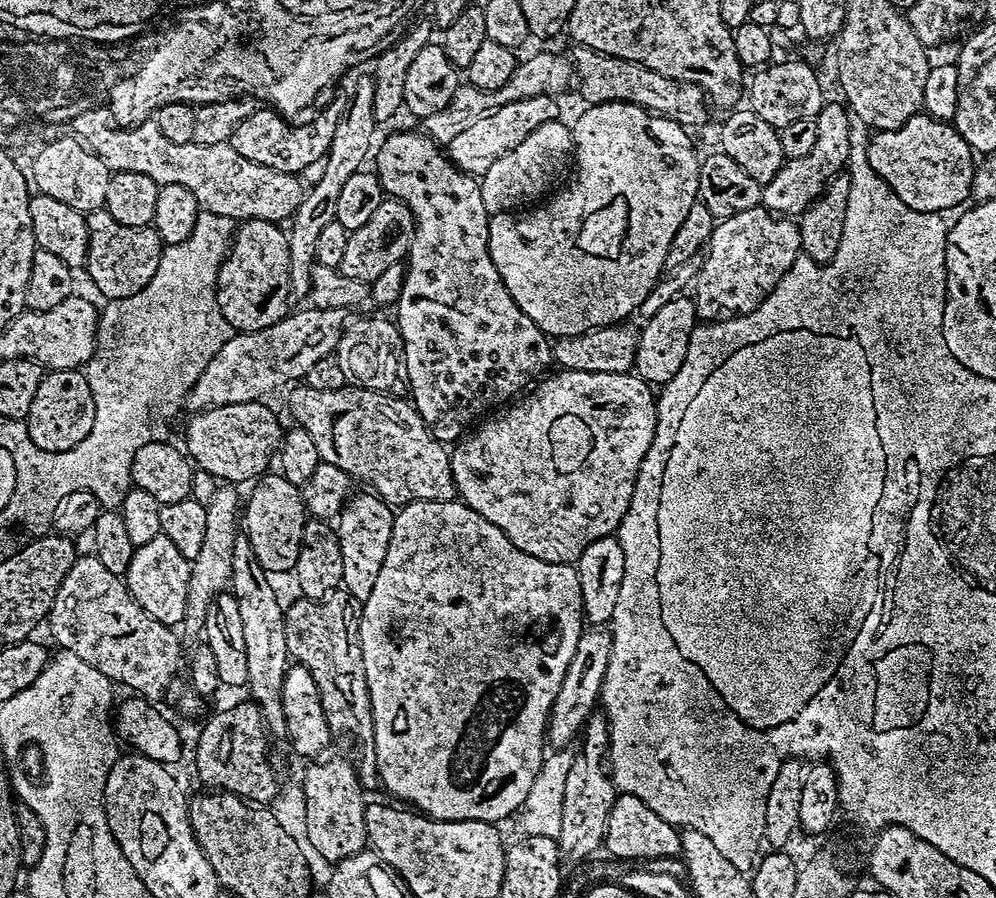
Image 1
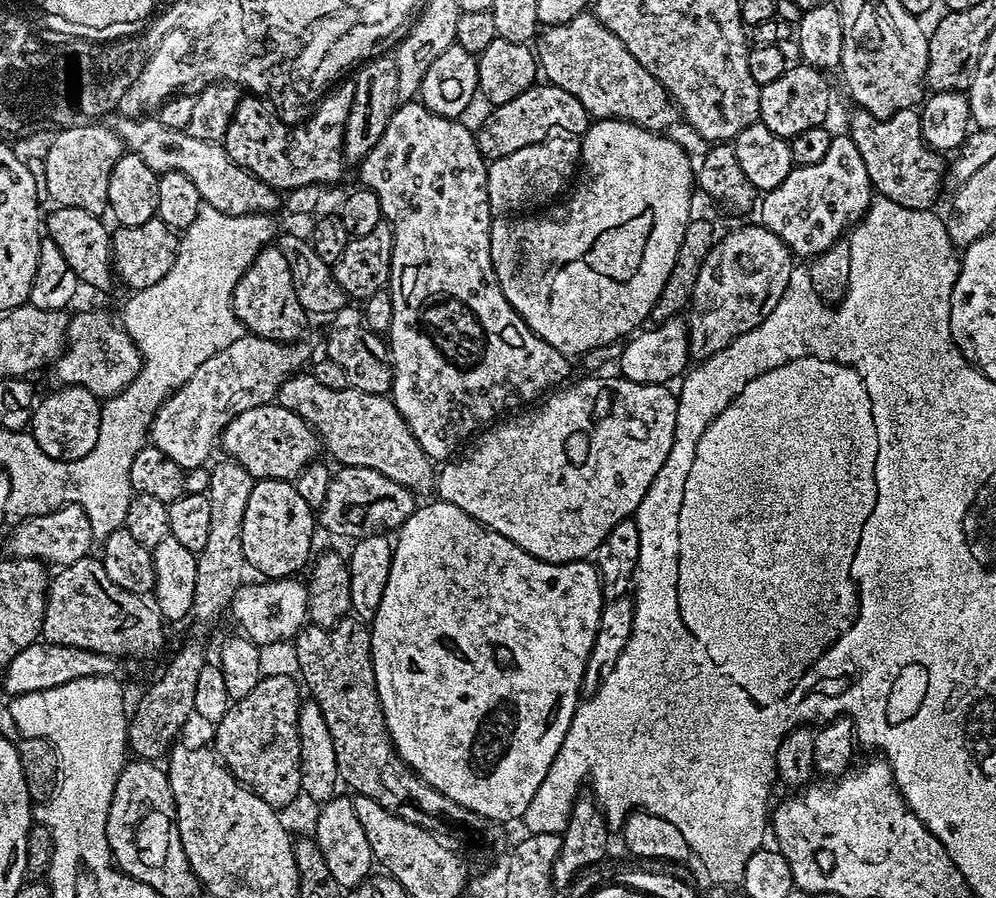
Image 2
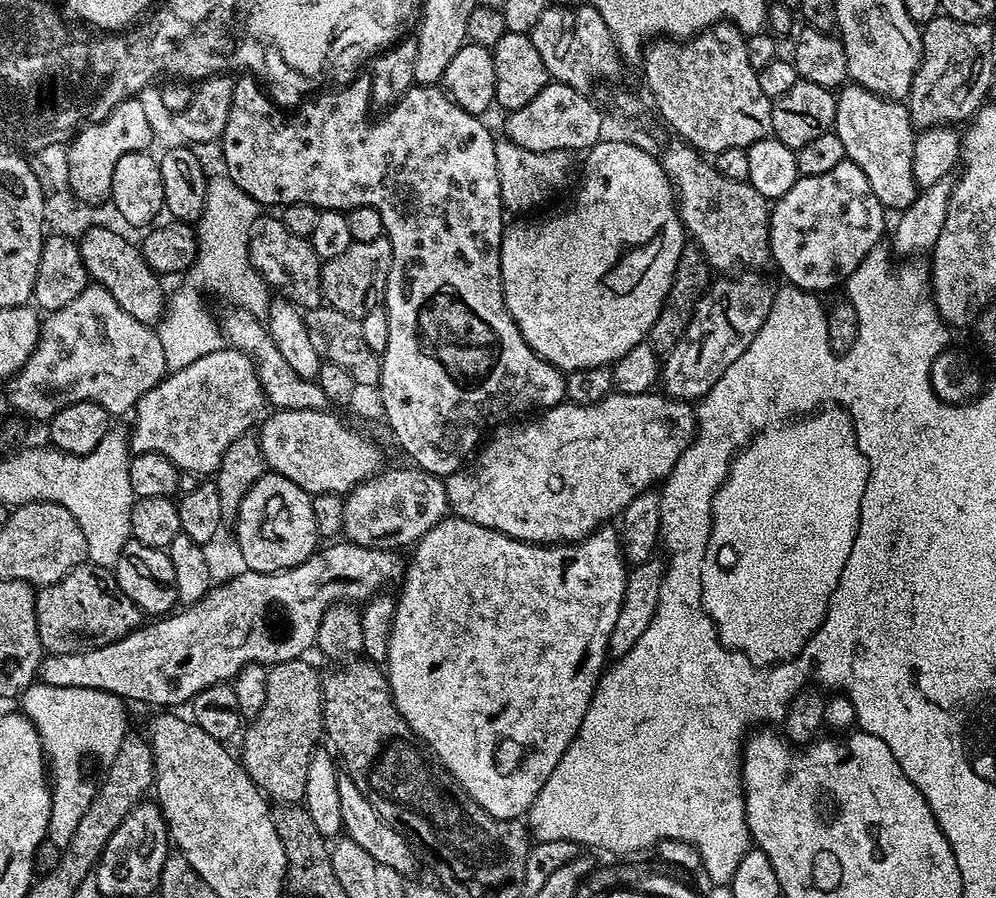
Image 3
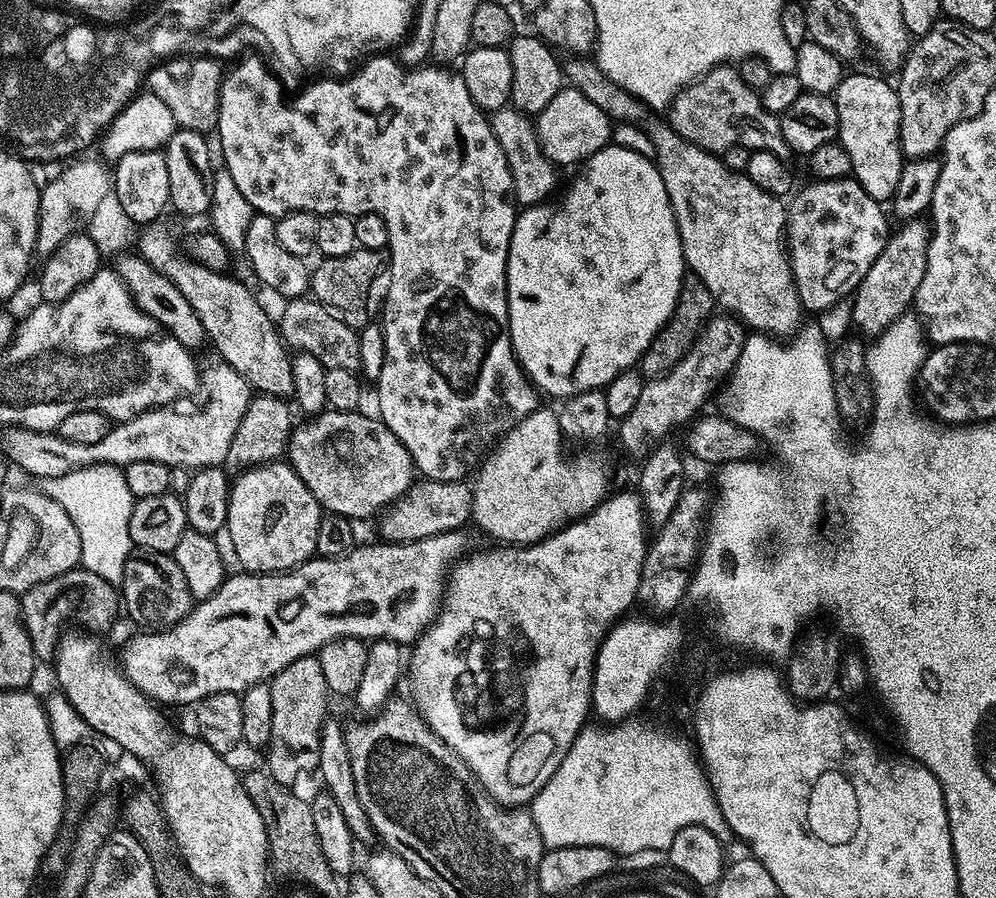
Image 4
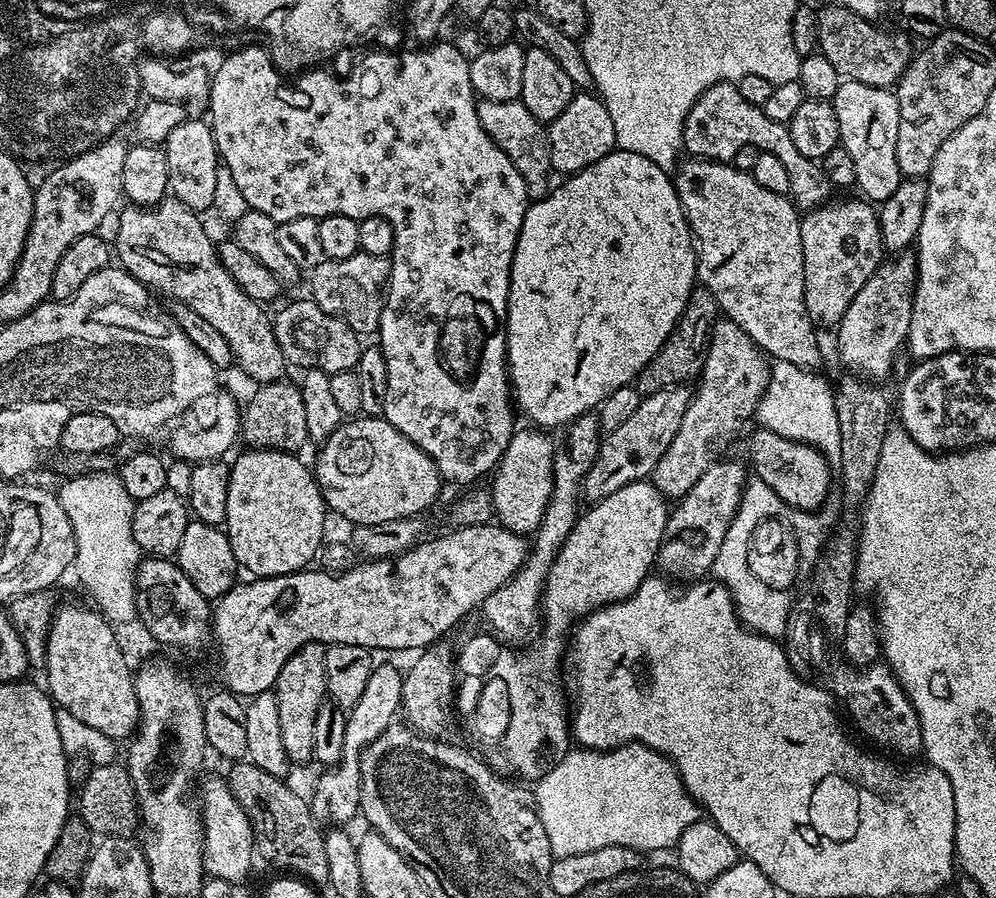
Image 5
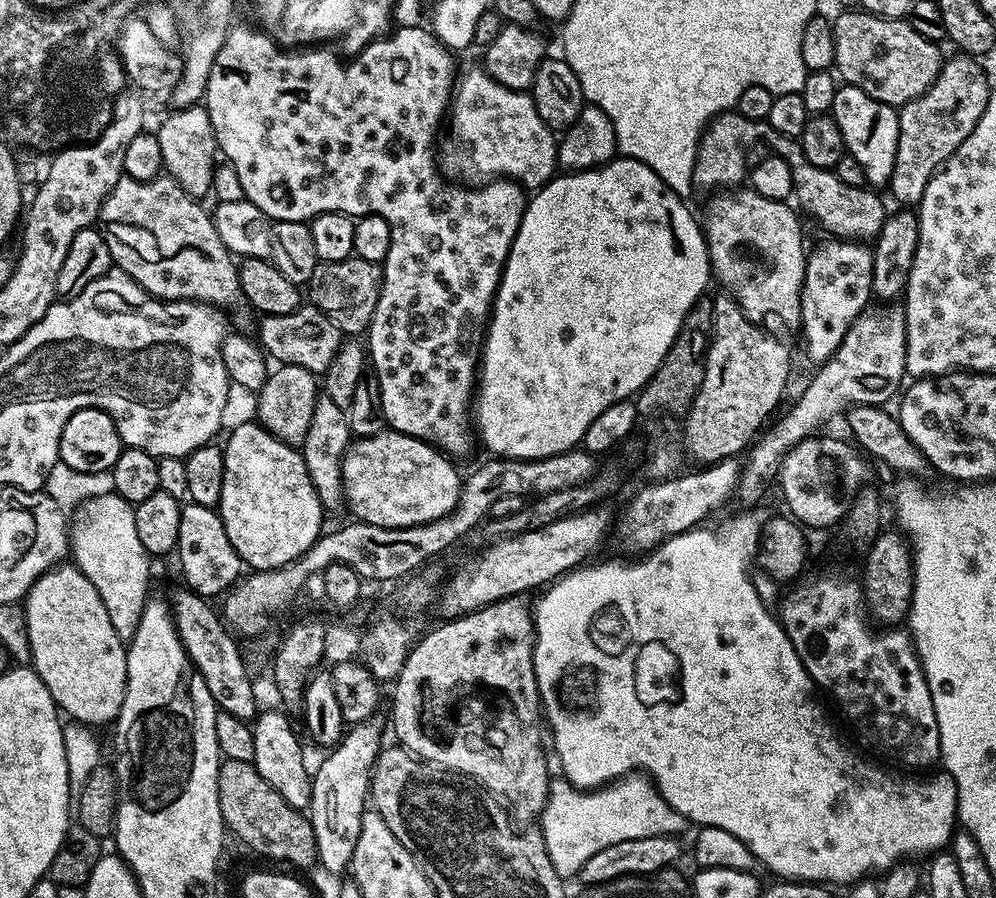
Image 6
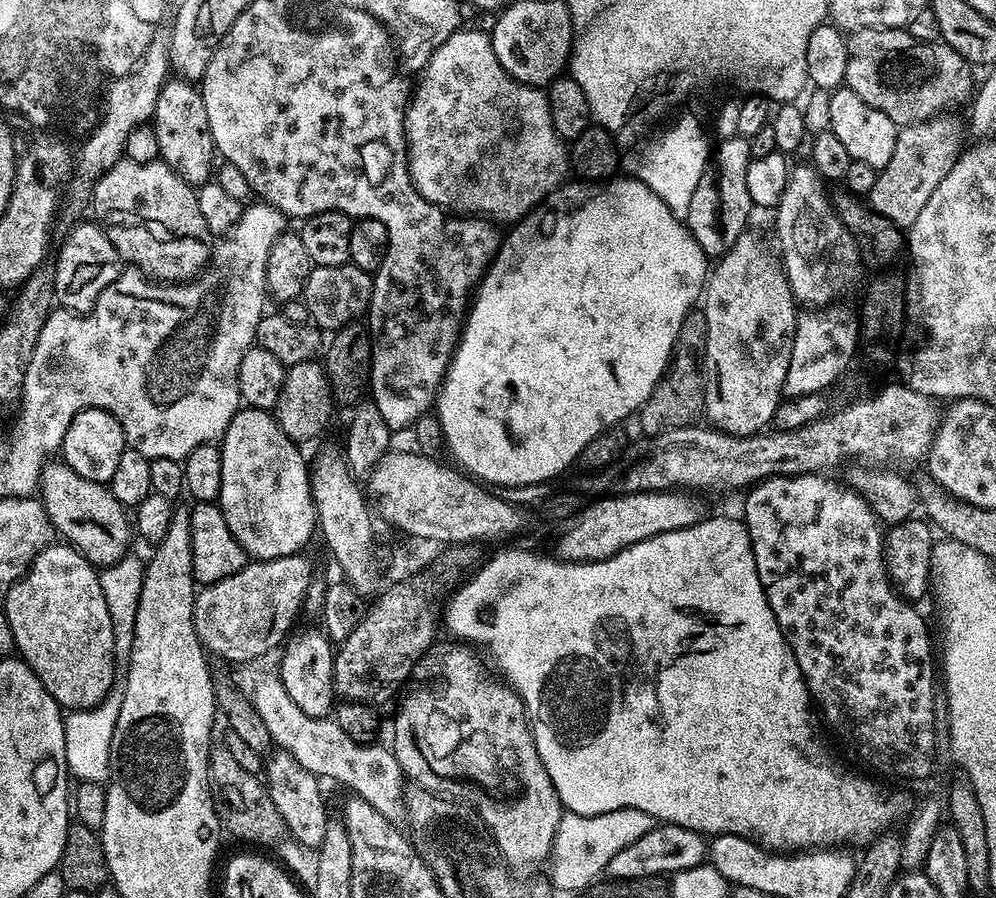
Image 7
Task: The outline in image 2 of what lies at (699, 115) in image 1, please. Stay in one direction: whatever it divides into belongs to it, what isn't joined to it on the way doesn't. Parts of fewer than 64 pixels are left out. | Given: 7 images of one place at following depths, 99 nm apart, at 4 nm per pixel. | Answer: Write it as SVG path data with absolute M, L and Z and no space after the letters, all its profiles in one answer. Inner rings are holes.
M581 14L570 18L570 22L547 25L539 33L534 51L543 79L566 90L566 94L574 94L574 98L586 106L589 117L628 120L661 134L681 123L680 110L662 82L658 82L594 14Z

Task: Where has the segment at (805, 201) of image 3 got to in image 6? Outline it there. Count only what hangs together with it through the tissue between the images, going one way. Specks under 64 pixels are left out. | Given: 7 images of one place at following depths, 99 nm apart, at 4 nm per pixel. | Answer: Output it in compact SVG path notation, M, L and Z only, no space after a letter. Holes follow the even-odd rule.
M828 238L825 244L807 253L804 285L801 287L801 322L799 335L804 335L804 356L813 366L826 363L850 326L869 307L872 295L872 253L867 243Z

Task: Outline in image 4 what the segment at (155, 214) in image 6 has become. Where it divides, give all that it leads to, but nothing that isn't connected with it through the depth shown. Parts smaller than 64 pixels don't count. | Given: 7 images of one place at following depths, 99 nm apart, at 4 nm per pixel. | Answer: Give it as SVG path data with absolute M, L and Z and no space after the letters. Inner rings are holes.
M149 229L148 236L139 239L139 255L152 267L174 282L183 297L190 302L194 314L201 320L205 337L216 347L223 363L230 365L252 390L265 396L288 398L294 390L292 356L277 325L268 312L256 301L256 296L231 274L215 272L176 253L171 238L162 230Z

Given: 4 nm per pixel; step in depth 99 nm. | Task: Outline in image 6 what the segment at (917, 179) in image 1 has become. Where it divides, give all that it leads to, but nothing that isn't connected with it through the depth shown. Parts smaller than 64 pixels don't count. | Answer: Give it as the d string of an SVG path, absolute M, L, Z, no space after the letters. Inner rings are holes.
M844 84L837 87L830 114L838 122L838 130L842 130L847 155L858 158L865 181L872 186L887 185L894 174L894 158L898 150L900 118L897 109L886 102L878 102L878 98L870 98L870 94L854 86Z

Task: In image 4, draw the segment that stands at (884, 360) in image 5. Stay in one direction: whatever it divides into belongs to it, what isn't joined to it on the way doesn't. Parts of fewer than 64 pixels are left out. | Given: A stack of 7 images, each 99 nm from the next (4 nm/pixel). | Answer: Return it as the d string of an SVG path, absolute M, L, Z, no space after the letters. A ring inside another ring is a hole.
M917 218L907 219L900 226L889 235L887 246L875 259L874 266L866 270L851 301L852 320L864 332L885 332L899 316L913 307L918 286L922 286L922 274L926 274L926 258L932 239L931 225L925 219Z

